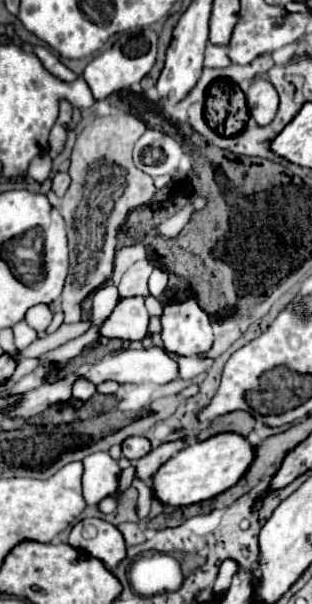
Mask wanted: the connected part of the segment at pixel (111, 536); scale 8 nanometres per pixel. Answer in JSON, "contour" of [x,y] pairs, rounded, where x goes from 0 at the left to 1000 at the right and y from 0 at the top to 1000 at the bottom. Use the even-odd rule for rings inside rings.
{"contour":[[[263,859],[231,873],[218,899],[333,929],[346,942],[372,942],[378,932],[404,922],[391,882],[333,859]]]}

